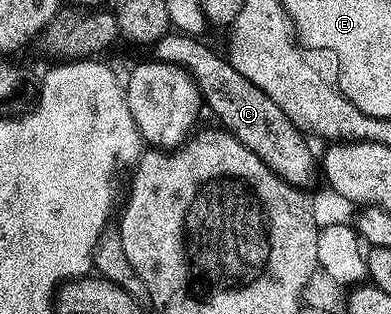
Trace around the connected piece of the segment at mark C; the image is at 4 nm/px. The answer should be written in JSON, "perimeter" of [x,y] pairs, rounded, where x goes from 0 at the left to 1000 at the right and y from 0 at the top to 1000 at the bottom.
{"perimeter":[[[432,99],[394,143],[391,166],[399,169],[394,178],[404,197],[476,213],[509,277],[512,306],[527,344],[532,334],[542,360],[560,376],[558,401],[586,420],[606,449],[616,449],[616,462],[627,462],[627,475],[645,478],[668,513],[678,513],[678,525],[688,525],[688,538],[698,538],[708,564],[719,564],[739,589],[767,602],[803,599],[808,592],[803,583],[806,545],[811,557],[811,494],[795,484],[795,468],[785,459],[788,433],[767,417],[760,398],[749,398],[739,373],[729,373],[726,354],[693,309],[670,296],[657,271],[629,255],[606,220],[596,217],[586,188],[568,172],[555,175],[519,131],[501,115],[471,111],[468,102]]]}

